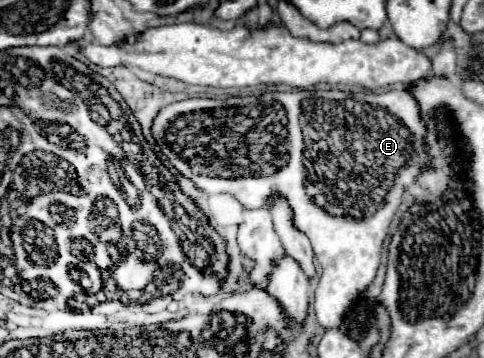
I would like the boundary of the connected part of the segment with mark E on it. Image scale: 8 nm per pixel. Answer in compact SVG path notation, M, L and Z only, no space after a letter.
M293 89L293 91L267 91L263 95L257 95L257 97L229 97L229 99L185 99L185 101L177 101L177 103L171 103L167 105L165 109L159 111L159 115L155 117L153 121L153 137L155 141L159 143L161 151L169 157L171 165L181 171L183 175L191 177L195 181L195 185L203 191L209 191L215 187L217 181L223 181L223 191L235 195L245 207L249 209L255 209L255 207L267 207L269 203L269 197L271 193L281 193L287 197L287 201L291 203L293 211L295 211L295 217L293 217L293 223L297 229L301 229L311 245L313 245L313 251L315 251L315 257L319 259L321 267L323 267L323 275L321 275L321 281L315 289L315 315L317 315L317 321L325 327L325 329L331 329L331 327L339 327L345 319L345 315L349 313L349 309L355 307L357 299L363 295L363 291L367 289L367 285L373 281L375 273L377 273L377 267L379 267L379 259L381 259L381 245L383 245L383 239L387 237L387 229L389 229L389 223L401 203L401 195L403 195L403 189L413 183L413 179L423 171L427 169L427 153L425 153L425 147L423 147L423 135L425 135L425 125L421 121L421 115L419 115L419 107L417 107L417 101L409 95L407 89L389 89L389 91L383 91L383 93L349 93L349 91L339 91L339 89L329 89L329 91L323 91L323 89Z

